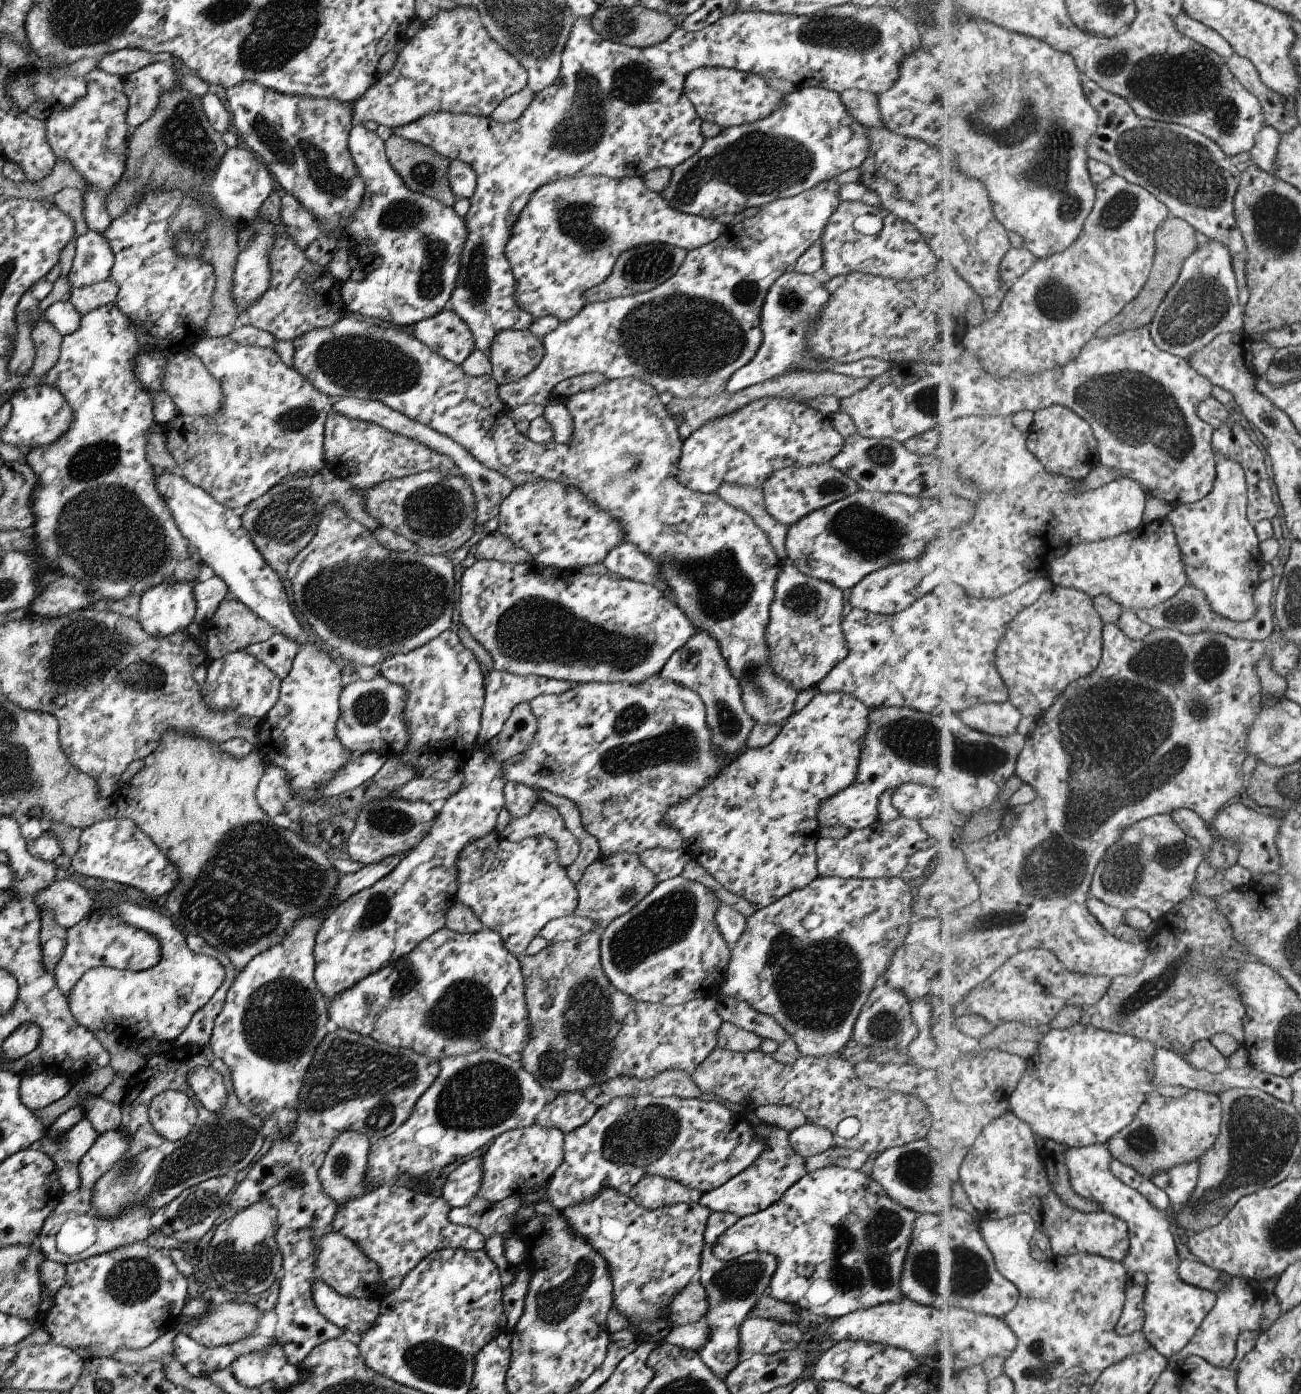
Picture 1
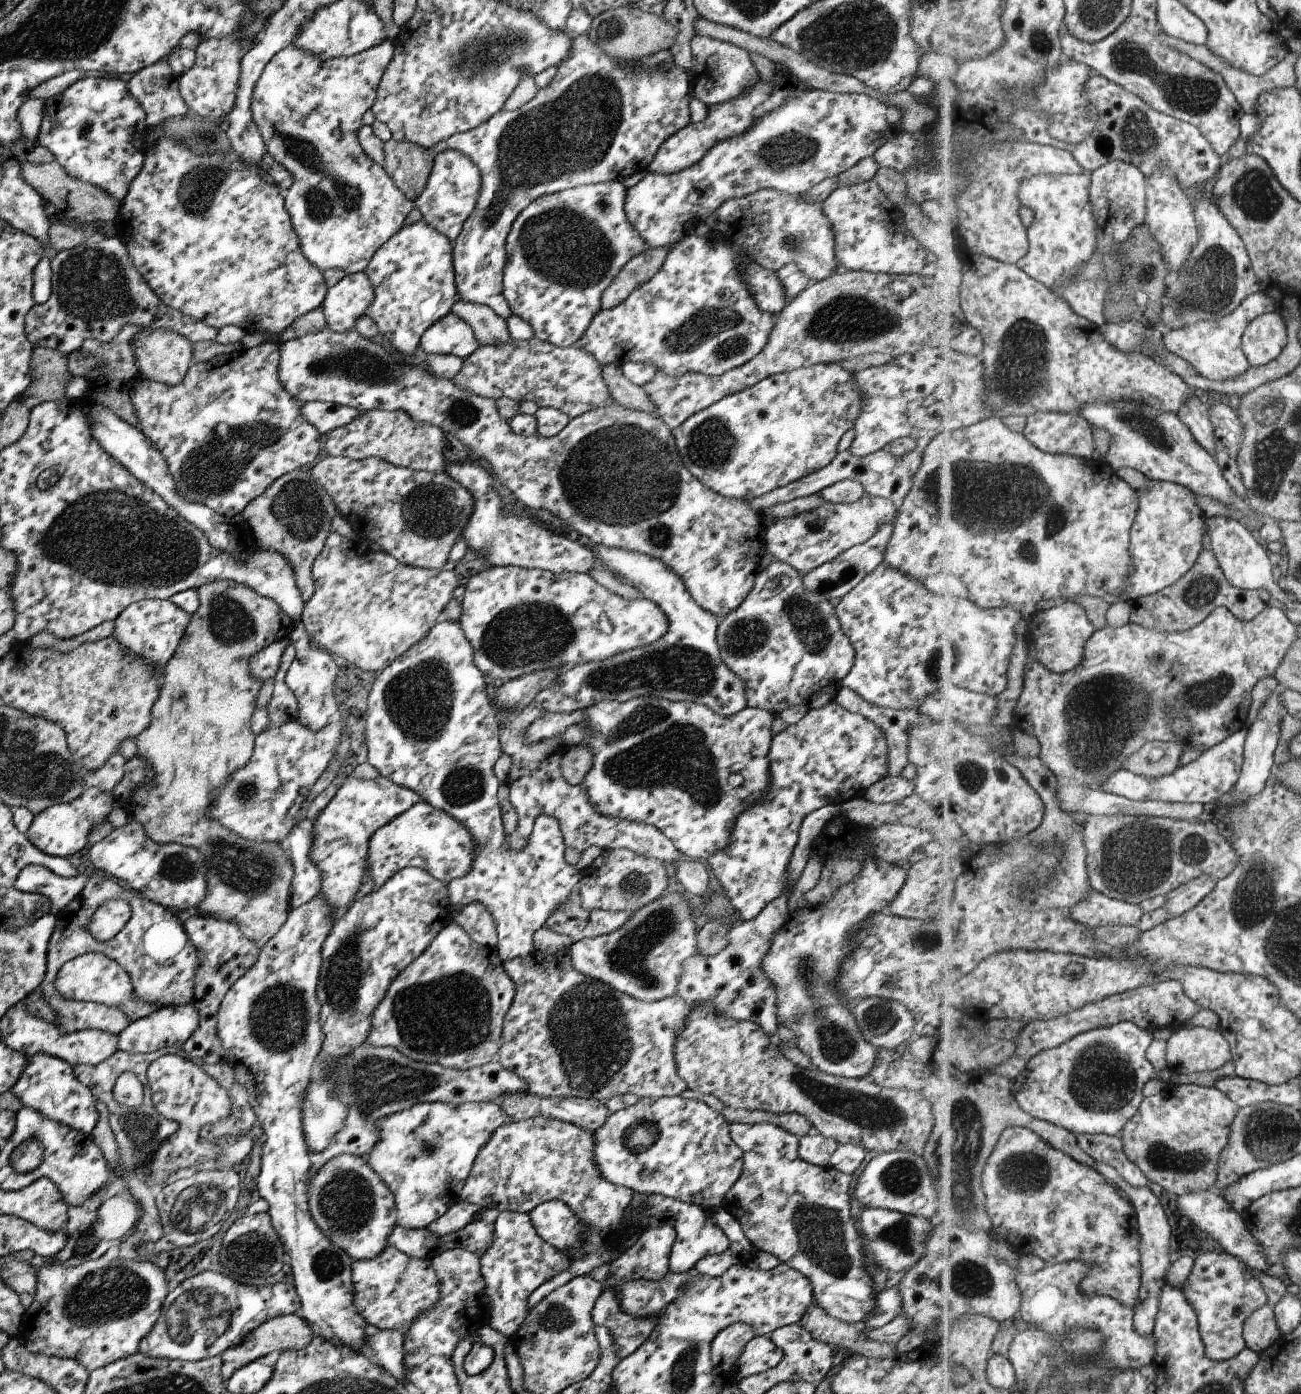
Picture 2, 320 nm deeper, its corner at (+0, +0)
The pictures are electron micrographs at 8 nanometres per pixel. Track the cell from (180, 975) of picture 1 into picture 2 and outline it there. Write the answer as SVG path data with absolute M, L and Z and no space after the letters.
M87 953L65 962L55 975L54 987L64 999L119 1007L130 1022L147 1016L159 1008L157 1005L137 999L132 993L128 974L114 960L101 953Z

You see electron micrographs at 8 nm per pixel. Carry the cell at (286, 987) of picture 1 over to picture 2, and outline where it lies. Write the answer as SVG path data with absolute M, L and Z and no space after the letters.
M317 894L309 902L290 909L286 921L269 940L258 949L257 960L239 977L221 999L216 1012L216 1029L223 1048L224 1059L234 1070L234 1077L246 1090L249 1106L262 1129L260 1171L257 1176L258 1195L268 1204L271 1226L281 1241L284 1253L291 1258L294 1289L299 1297L298 1315L308 1324L319 1328L317 1336L334 1345L363 1350L366 1320L354 1308L350 1268L354 1261L339 1250L313 1222L308 1209L309 1154L301 1126L300 1106L306 1086L311 1079L323 1038L318 1021L319 1003L316 999L320 950L333 924L332 909Z

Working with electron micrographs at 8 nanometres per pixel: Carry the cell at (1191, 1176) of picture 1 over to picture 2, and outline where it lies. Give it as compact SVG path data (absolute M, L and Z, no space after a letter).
M1212 1189L1200 1193L1181 1195L1176 1199L1177 1208L1181 1211L1181 1216L1191 1220L1204 1234L1210 1234L1211 1238L1218 1240L1225 1252L1241 1259L1255 1271L1267 1272L1270 1262L1264 1251L1264 1246L1248 1230L1243 1214L1239 1214L1221 1194Z

